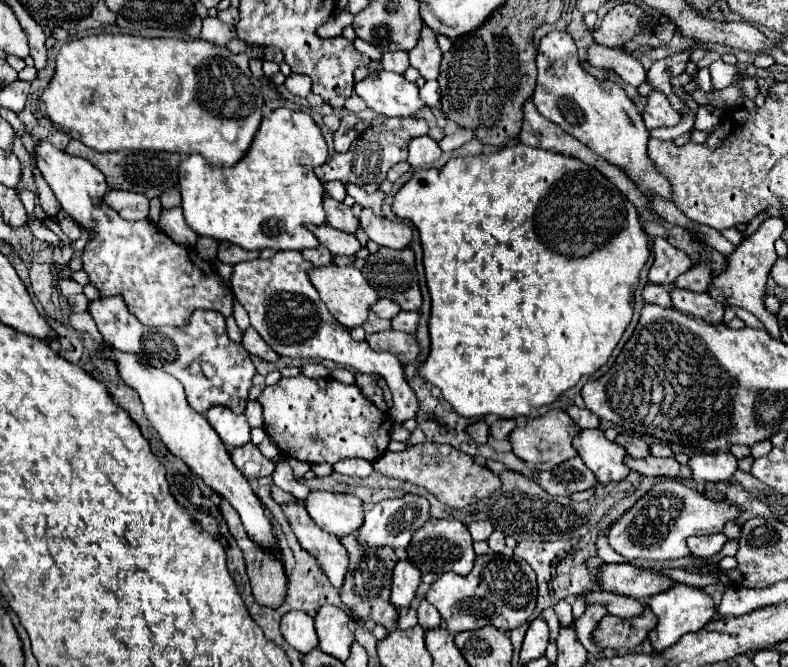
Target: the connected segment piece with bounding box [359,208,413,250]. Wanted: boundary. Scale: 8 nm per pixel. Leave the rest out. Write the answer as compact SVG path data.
M369 208L361 212L361 228L367 232L367 236L377 242L379 246L403 250L411 246L413 230L403 222L393 222L383 216L375 216Z

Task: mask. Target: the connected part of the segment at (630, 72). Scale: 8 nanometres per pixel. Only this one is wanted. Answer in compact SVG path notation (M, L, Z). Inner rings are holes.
M591 44L587 50L587 62L593 68L607 68L617 72L627 84L631 86L641 86L647 80L647 72L639 64L639 60L631 58L625 48L607 48L601 44Z

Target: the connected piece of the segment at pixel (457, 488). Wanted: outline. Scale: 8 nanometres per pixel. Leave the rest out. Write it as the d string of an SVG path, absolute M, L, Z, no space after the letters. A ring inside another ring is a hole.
M427 442L427 444L409 446L405 452L385 452L383 458L375 460L373 470L387 478L397 478L397 480L415 484L419 488L425 488L437 500L441 500L443 504L447 504L451 508L469 506L477 500L493 494L501 486L499 478L491 470L475 464L471 456L467 456L447 444Z

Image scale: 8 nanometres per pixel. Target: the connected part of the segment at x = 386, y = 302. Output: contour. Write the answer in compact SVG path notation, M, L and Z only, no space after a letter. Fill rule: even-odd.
M381 298L375 306L371 306L371 310L373 310L377 316L389 318L389 320L401 312L399 304L395 304L395 300L389 300L389 298Z

